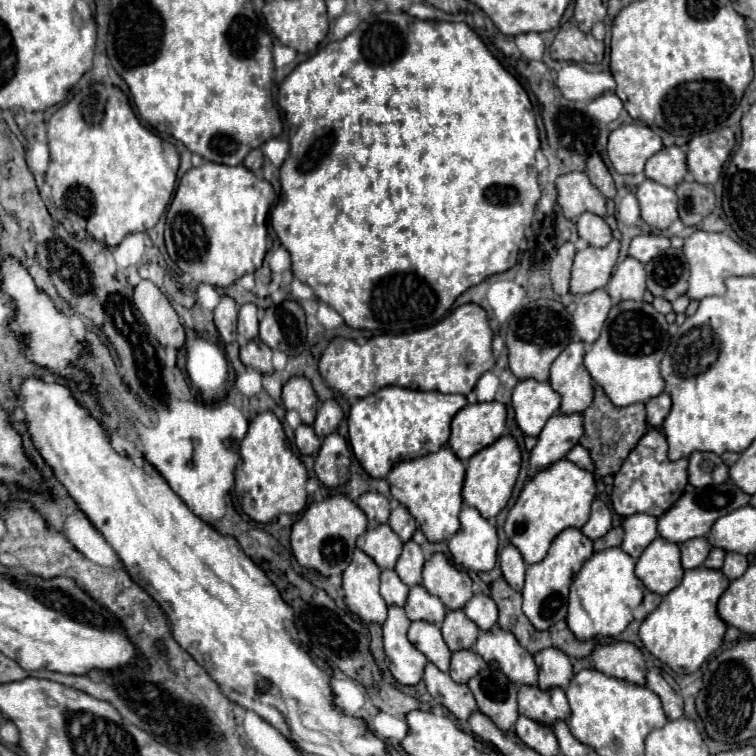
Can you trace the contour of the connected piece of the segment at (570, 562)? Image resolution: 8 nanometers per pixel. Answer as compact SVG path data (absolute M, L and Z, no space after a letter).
M566 528L564 532L560 532L546 558L538 564L528 566L526 572L526 586L522 590L522 612L526 614L526 618L532 622L532 626L536 630L548 630L550 626L554 626L556 622L566 618L566 608L568 608L568 588L572 584L572 576L582 568L584 560L588 560L588 556L592 556L592 540L588 540L580 530L576 528Z

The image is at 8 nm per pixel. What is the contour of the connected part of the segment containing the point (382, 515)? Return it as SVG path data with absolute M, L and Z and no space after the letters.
M366 492L358 500L360 510L368 516L368 528L378 528L380 524L388 522L390 516L390 502L378 492Z

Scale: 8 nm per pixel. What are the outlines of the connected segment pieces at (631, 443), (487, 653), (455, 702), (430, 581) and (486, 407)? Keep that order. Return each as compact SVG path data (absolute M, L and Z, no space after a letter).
M594 386L594 400L584 412L584 434L580 438L580 444L590 450L592 460L596 464L596 476L608 476L616 474L630 454L630 450L638 444L640 436L646 432L646 410L644 404L632 404L626 408L616 408L604 390L600 386Z
M494 626L490 632L482 632L478 636L474 650L486 662L496 662L504 676L514 684L524 686L538 682L538 668L532 654L518 644L512 632Z
M432 662L426 664L424 682L430 696L446 706L458 720L468 720L470 714L476 710L476 700L466 684L456 684L450 674L440 672Z
M434 554L424 564L424 582L422 586L438 596L446 610L464 608L464 604L474 596L472 580L460 568L456 568L444 554Z
M476 402L462 408L452 420L450 448L466 462L470 456L504 436L506 408L500 402Z

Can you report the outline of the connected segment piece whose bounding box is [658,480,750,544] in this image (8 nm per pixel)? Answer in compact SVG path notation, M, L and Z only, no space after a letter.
M730 480L724 484L714 484L708 488L694 488L690 492L684 492L680 500L664 512L664 516L658 516L658 536L664 540L672 540L674 544L682 544L690 538L700 538L706 536L712 528L712 524L720 518L726 516L742 506L746 506L750 500L748 494L744 494L740 488L736 488Z

